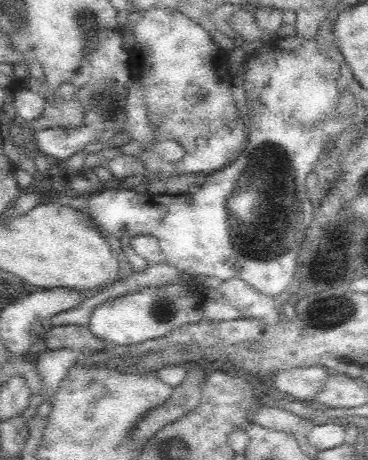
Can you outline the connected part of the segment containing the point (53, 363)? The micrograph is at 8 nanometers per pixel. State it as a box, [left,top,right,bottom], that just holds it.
[37,349,77,403]

